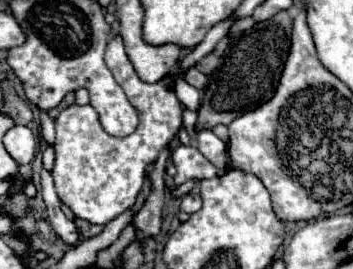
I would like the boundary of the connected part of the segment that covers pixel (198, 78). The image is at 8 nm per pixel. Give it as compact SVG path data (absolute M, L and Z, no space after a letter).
M195 67L190 68L190 70L186 72L185 79L198 90L204 90L208 84L207 76Z

